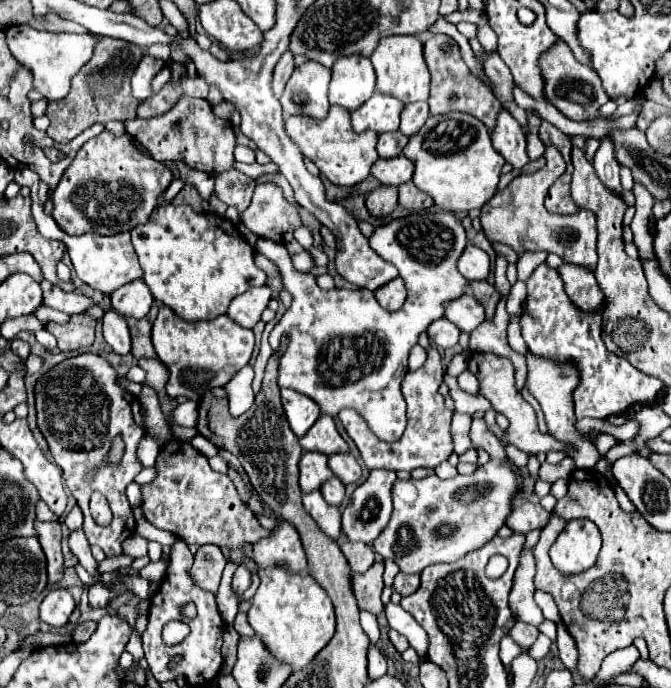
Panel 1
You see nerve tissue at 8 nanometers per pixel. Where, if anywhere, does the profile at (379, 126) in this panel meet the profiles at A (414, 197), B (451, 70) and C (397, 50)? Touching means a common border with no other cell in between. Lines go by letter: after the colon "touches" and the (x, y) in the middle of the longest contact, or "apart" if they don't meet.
A: apart
B: apart
C: touches (390, 95)

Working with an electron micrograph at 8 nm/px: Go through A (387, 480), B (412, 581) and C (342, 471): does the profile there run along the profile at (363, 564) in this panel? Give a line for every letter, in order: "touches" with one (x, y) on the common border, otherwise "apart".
A: touches (359, 541)
B: apart
C: apart

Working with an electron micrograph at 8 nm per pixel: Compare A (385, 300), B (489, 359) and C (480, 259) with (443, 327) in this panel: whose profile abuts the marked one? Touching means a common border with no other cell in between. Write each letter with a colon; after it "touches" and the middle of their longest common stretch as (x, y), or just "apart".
A: apart
B: apart
C: apart

